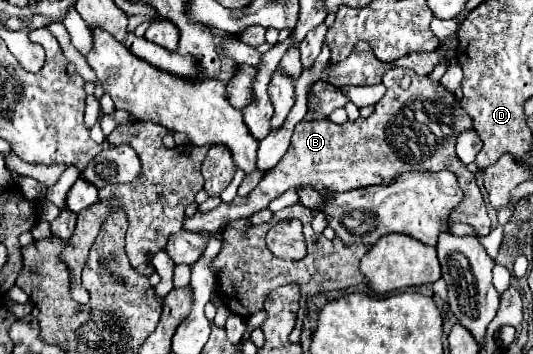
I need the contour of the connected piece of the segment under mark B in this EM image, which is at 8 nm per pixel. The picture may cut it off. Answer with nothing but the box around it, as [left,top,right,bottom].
[184,67,490,235]

